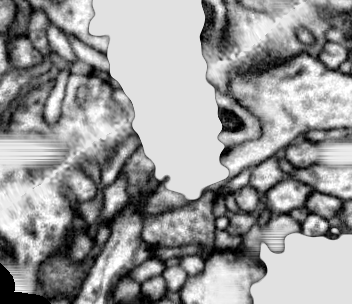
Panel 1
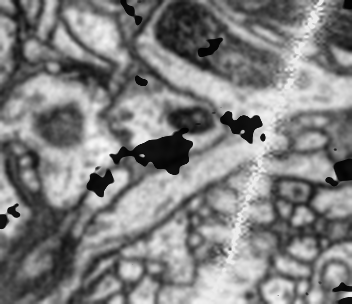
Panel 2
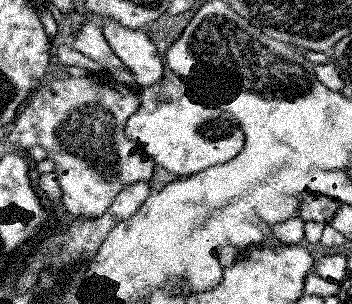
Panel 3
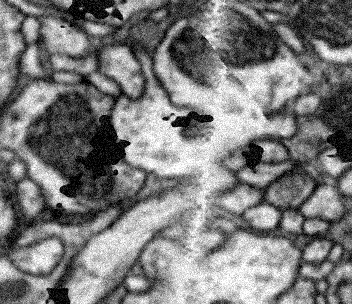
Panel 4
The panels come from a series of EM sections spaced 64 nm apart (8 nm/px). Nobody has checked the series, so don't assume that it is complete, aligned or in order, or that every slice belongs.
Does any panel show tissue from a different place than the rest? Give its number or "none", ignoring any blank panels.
none

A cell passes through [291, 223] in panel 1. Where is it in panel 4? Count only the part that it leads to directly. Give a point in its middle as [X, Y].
[265, 218]

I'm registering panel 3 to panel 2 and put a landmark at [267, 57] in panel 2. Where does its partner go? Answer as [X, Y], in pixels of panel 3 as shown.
[295, 70]

